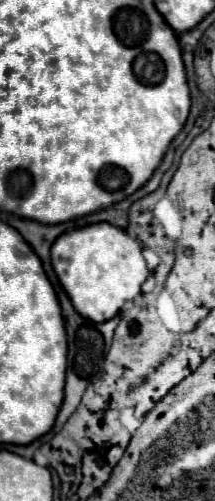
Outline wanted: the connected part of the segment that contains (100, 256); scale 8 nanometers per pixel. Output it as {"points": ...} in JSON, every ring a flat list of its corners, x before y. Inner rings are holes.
{"points":[[95,223,63,233,51,247,51,261,77,313,95,323,113,319,125,301,133,301,141,293,141,285,149,277,139,241,109,223]]}

